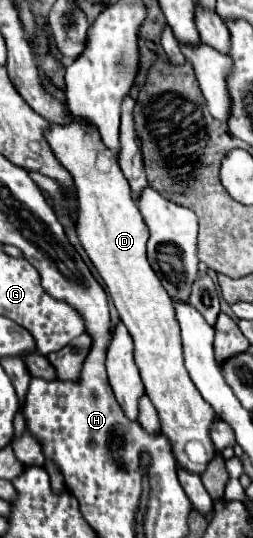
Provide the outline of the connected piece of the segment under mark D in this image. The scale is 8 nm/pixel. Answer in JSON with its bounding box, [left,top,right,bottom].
[46,118,214,474]

